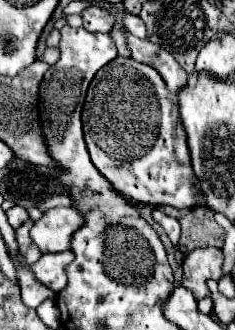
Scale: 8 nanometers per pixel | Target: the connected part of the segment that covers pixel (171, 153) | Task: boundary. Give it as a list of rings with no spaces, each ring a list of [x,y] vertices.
[[[117,56],[101,68],[89,84],[83,106],[83,132],[95,168],[127,198],[133,202],[193,208],[193,170],[189,168],[189,150],[185,148],[185,132],[179,124],[177,96],[165,88],[161,76],[147,64],[133,58]]]

